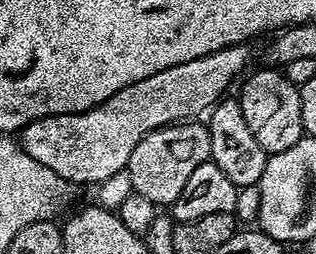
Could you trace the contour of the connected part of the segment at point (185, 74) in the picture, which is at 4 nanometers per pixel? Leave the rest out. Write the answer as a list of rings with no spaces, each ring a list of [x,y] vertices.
[[[233,44],[224,50],[216,50],[212,54],[204,54],[204,58],[192,58],[192,62],[180,62],[180,66],[168,66],[168,70],[160,70],[160,74],[152,74],[141,82],[132,82],[132,86],[124,86],[112,98],[108,98],[98,108],[90,108],[87,112],[76,114],[56,114],[48,118],[40,118],[20,133],[20,143],[28,158],[36,158],[40,166],[48,166],[52,174],[60,174],[69,184],[102,184],[114,175],[125,173],[128,158],[132,158],[132,150],[152,130],[163,128],[169,124],[181,124],[193,121],[207,110],[214,107],[227,95],[230,83],[243,75],[242,67],[250,60],[249,47],[246,44]]]

